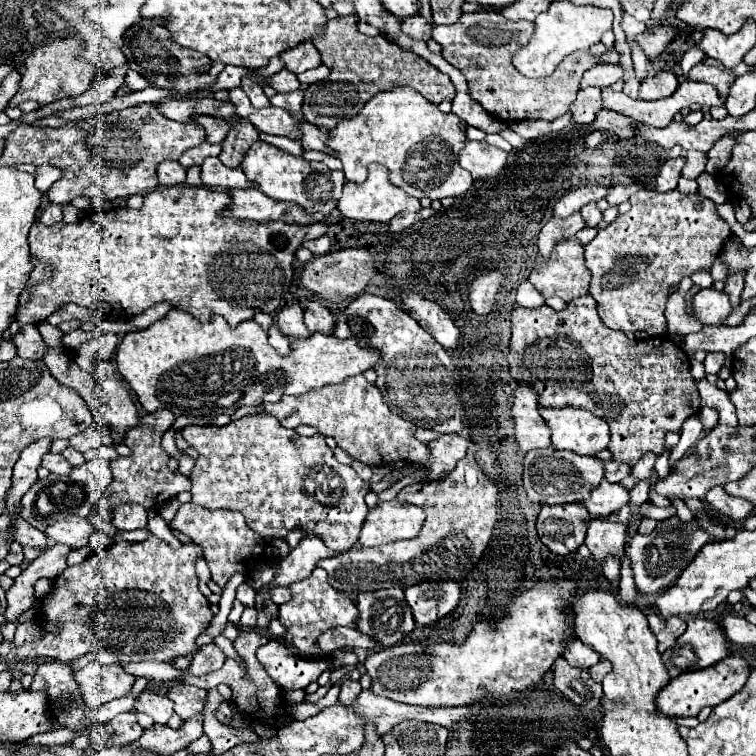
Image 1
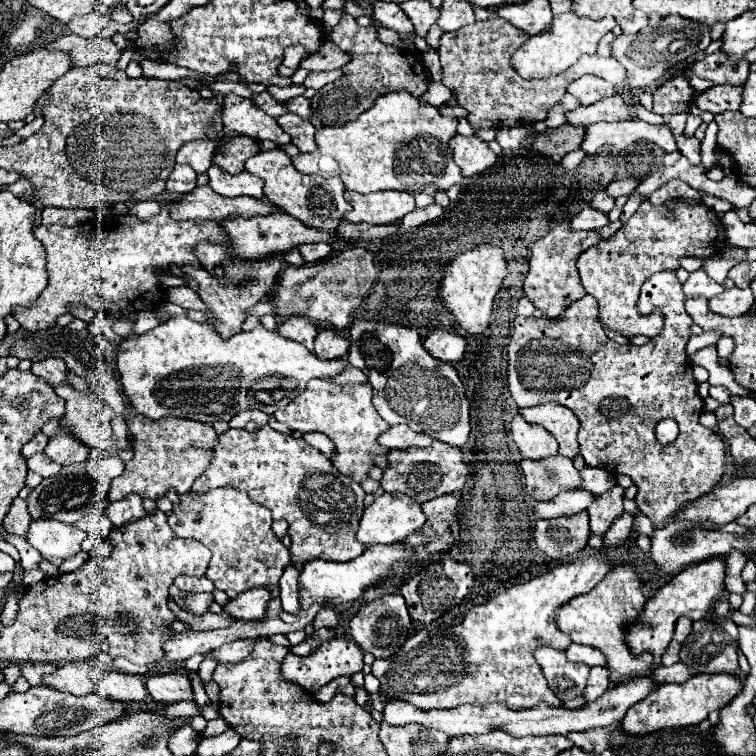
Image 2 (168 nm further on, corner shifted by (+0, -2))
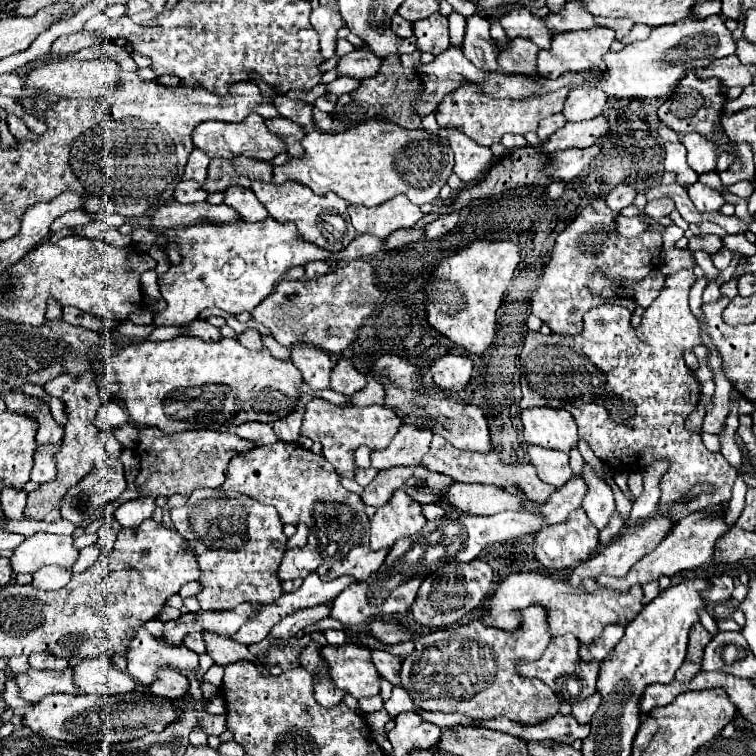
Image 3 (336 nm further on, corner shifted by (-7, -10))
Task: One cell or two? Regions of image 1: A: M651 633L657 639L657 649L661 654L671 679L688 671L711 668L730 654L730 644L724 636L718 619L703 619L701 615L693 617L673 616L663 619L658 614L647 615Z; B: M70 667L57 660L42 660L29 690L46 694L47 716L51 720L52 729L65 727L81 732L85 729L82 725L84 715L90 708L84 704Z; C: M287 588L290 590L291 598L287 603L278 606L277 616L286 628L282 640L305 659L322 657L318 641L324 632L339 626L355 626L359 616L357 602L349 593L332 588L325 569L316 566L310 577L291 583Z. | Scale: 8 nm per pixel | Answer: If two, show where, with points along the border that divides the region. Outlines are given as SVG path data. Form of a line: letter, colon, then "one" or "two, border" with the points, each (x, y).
A: two, border (687, 619), (685, 630), (669, 648), (660, 653)
B: one
C: one

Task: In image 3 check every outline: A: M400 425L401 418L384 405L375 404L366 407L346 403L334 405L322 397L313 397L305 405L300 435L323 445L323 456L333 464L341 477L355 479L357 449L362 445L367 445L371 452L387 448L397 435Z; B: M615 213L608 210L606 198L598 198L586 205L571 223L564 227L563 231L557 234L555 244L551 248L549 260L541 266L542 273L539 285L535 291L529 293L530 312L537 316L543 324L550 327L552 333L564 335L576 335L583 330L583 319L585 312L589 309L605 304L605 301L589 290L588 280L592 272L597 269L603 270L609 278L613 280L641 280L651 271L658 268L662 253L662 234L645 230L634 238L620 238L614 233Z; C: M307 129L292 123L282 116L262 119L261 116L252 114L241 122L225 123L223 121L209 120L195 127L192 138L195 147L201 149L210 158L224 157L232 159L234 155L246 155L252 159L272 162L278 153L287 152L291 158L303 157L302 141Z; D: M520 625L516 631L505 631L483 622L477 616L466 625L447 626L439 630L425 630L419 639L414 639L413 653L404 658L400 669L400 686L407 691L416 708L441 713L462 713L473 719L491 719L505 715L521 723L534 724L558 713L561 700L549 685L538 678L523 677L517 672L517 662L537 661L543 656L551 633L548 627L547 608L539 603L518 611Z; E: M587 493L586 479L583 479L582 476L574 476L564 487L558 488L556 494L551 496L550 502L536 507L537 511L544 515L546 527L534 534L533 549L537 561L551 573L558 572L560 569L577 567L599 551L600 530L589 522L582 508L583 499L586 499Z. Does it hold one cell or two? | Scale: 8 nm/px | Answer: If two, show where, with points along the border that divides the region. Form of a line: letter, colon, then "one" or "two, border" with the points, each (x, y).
A: one
B: one
C: two, border (266, 120), (266, 126), (282, 139), (286, 150)
D: one
E: two, border (581, 508), (575, 509), (562, 522), (546, 526)

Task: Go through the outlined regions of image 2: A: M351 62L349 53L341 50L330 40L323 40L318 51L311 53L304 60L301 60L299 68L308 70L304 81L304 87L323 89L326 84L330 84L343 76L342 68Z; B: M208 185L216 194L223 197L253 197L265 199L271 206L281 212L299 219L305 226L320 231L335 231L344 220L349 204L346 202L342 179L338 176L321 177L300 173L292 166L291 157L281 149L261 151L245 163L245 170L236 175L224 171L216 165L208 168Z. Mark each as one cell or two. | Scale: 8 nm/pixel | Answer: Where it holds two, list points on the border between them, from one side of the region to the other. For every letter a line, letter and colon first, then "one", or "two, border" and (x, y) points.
A: two, border (341, 70), (337, 68), (309, 72)
B: two, border (244, 170), (260, 179), (264, 198)

